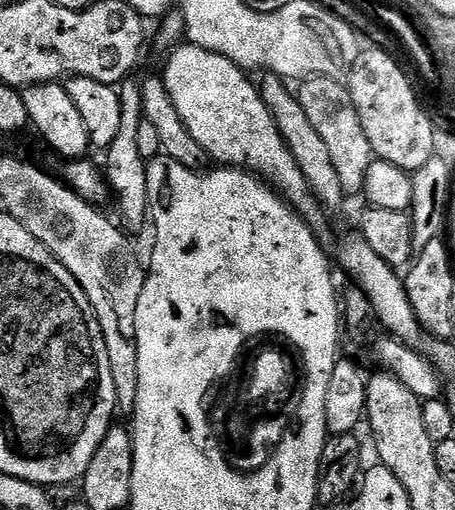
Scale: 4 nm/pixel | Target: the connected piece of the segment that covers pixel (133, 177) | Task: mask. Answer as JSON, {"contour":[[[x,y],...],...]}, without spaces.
{"contour":[[[126,80],[120,83],[119,93],[123,120],[119,123],[119,133],[109,149],[104,151],[105,166],[103,177],[111,194],[117,197],[117,210],[121,213],[119,222],[126,231],[134,232],[141,225],[146,225],[149,218],[149,171],[147,159],[139,153],[139,124],[143,121],[143,98],[141,96],[141,82]]]}

